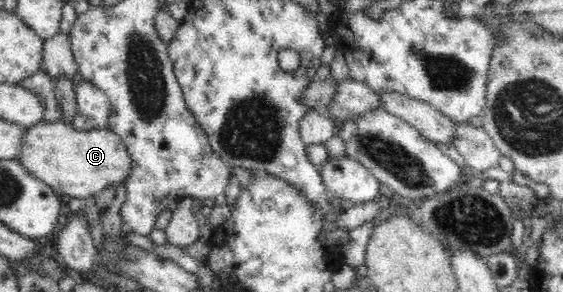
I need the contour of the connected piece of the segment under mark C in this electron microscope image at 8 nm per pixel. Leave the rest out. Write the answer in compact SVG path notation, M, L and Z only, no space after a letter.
M62 119L36 122L25 130L17 161L38 180L56 192L74 198L90 198L108 185L117 186L127 180L132 161L124 142L108 128L77 130Z

